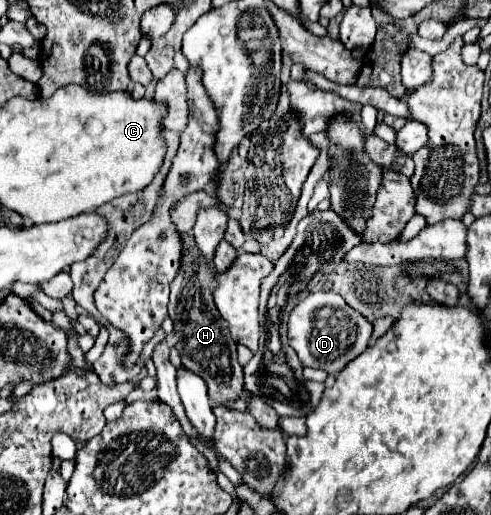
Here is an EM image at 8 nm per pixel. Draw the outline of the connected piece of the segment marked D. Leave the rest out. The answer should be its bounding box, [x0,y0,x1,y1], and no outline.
[287,291,373,373]

